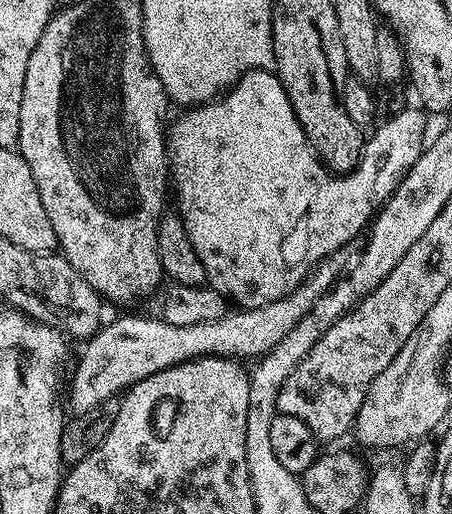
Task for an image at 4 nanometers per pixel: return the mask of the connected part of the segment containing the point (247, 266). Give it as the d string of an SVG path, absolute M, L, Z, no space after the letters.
M253 69L250 73L243 75L235 85L227 89L217 99L179 112L182 114L175 119L174 126L171 129L169 126L168 129L168 169L172 174L173 192L174 189L178 192L177 216L182 218L184 231L188 231L188 239L192 239L192 247L196 251L196 255L200 255L200 263L204 263L209 288L214 289L219 295L229 299L233 304L235 301L235 306L243 309L264 307L264 303L272 303L276 299L287 297L309 275L311 269L323 257L331 257L334 253L345 250L347 248L345 245L362 228L363 232L373 222L378 210L394 194L396 187L404 179L406 172L413 167L416 159L420 159L420 155L424 151L424 142L427 140L426 120L428 120L428 117L421 108L418 109L406 109L403 113L396 114L391 121L384 122L382 126L379 124L373 130L375 133L371 137L369 134L365 138L362 146L360 167L350 173L341 175L330 172L322 164L322 160L318 158L318 152L312 148L310 140L304 135L304 127L300 127L300 123L296 119L296 111L292 111L292 103L288 99L281 81L271 70Z

